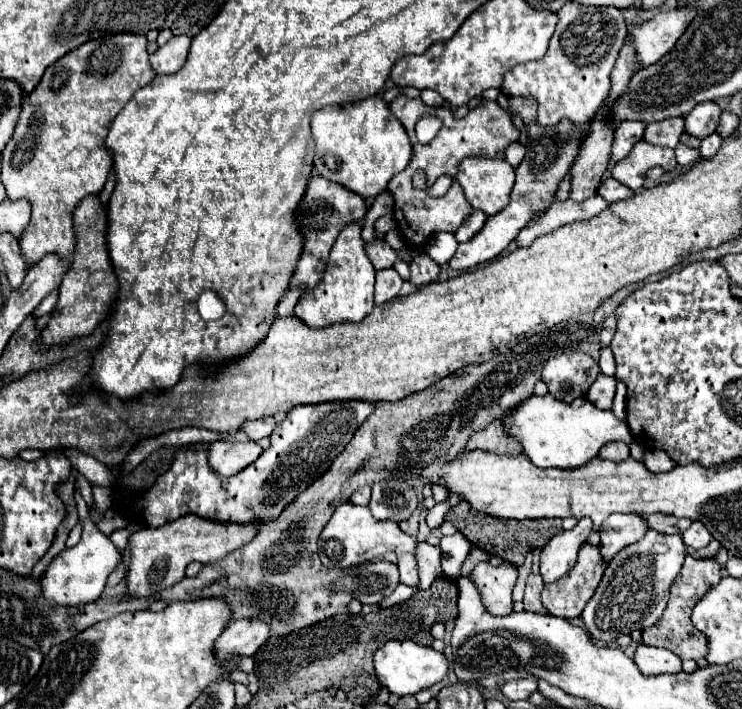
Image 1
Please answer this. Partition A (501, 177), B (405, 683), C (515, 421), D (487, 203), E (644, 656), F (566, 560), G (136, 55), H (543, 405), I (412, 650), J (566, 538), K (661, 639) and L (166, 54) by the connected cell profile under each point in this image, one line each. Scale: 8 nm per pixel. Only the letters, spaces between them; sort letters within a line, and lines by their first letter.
A D
B I
C H
E
F J
G
K
L

